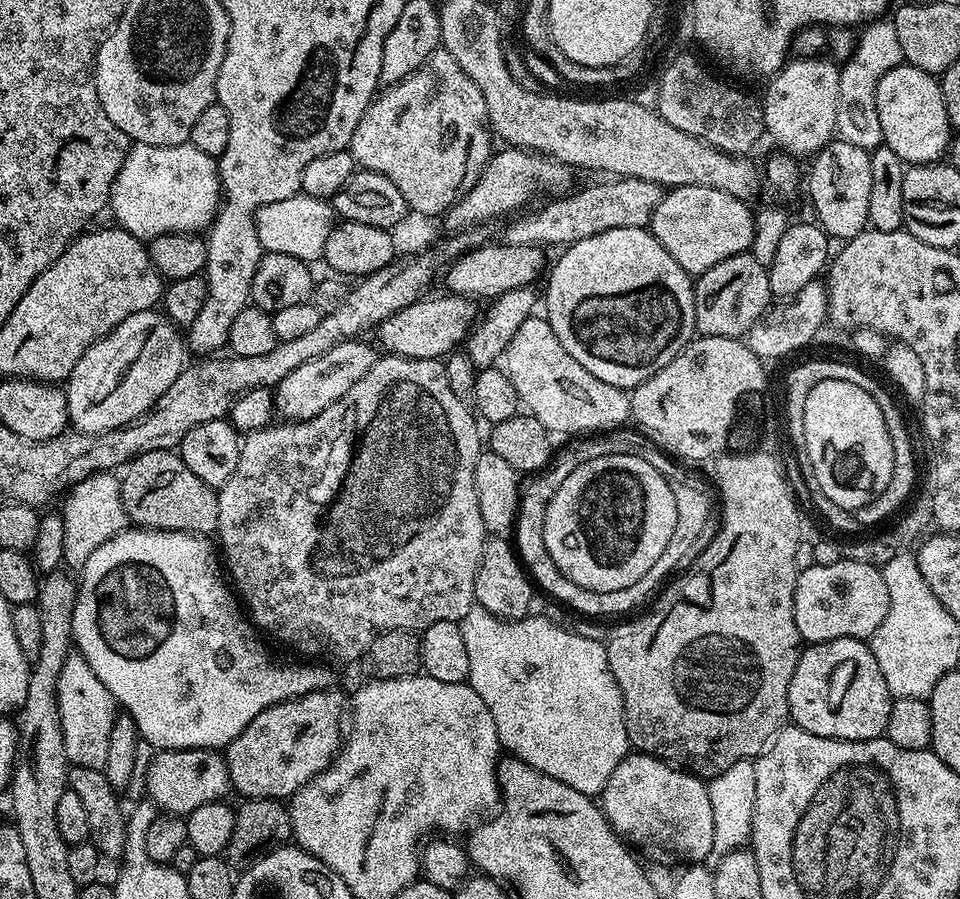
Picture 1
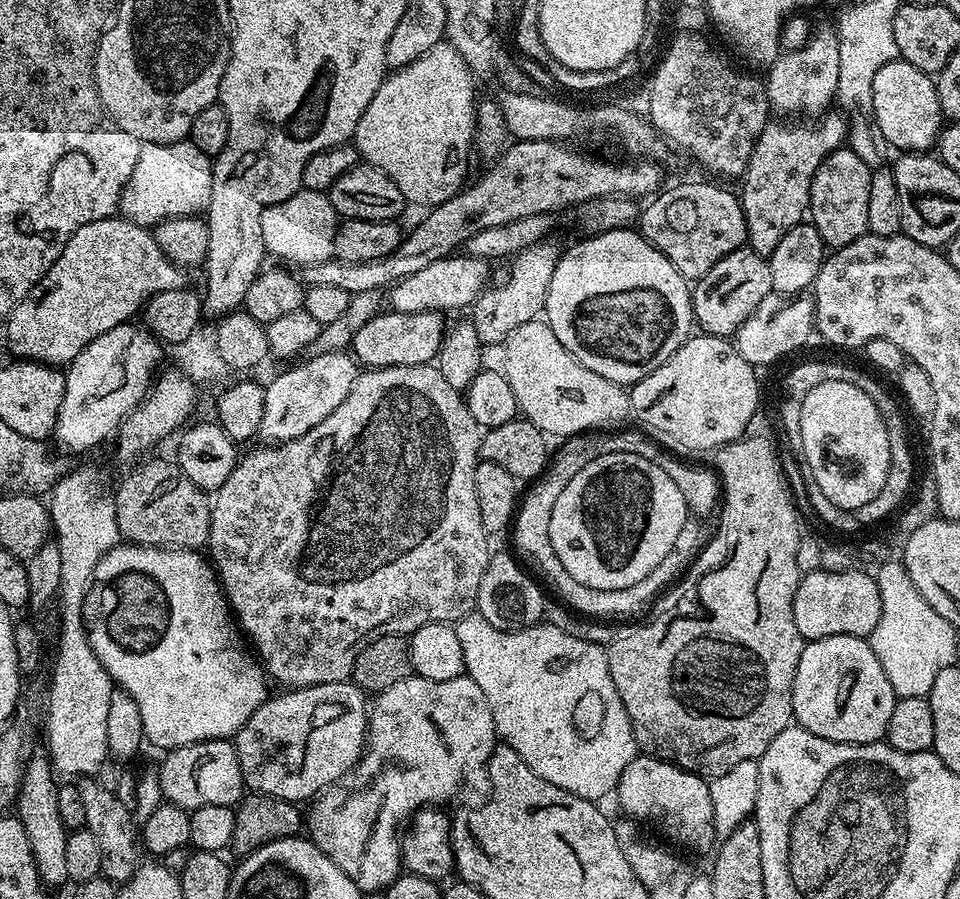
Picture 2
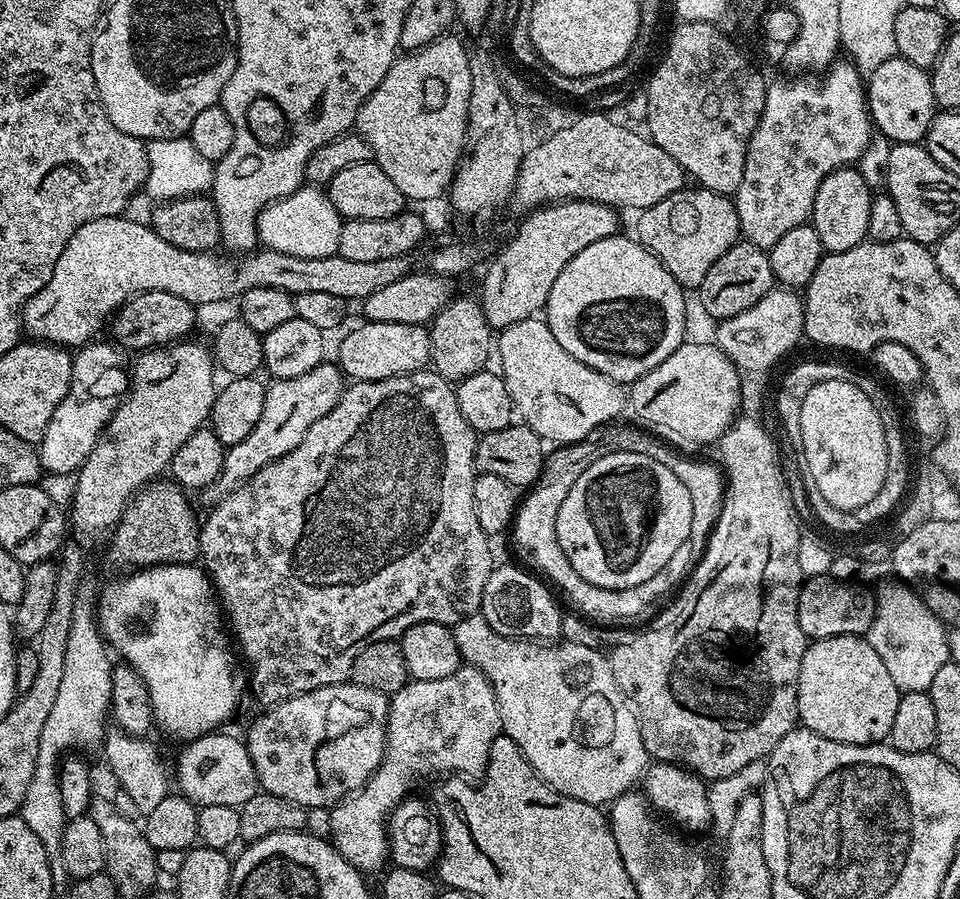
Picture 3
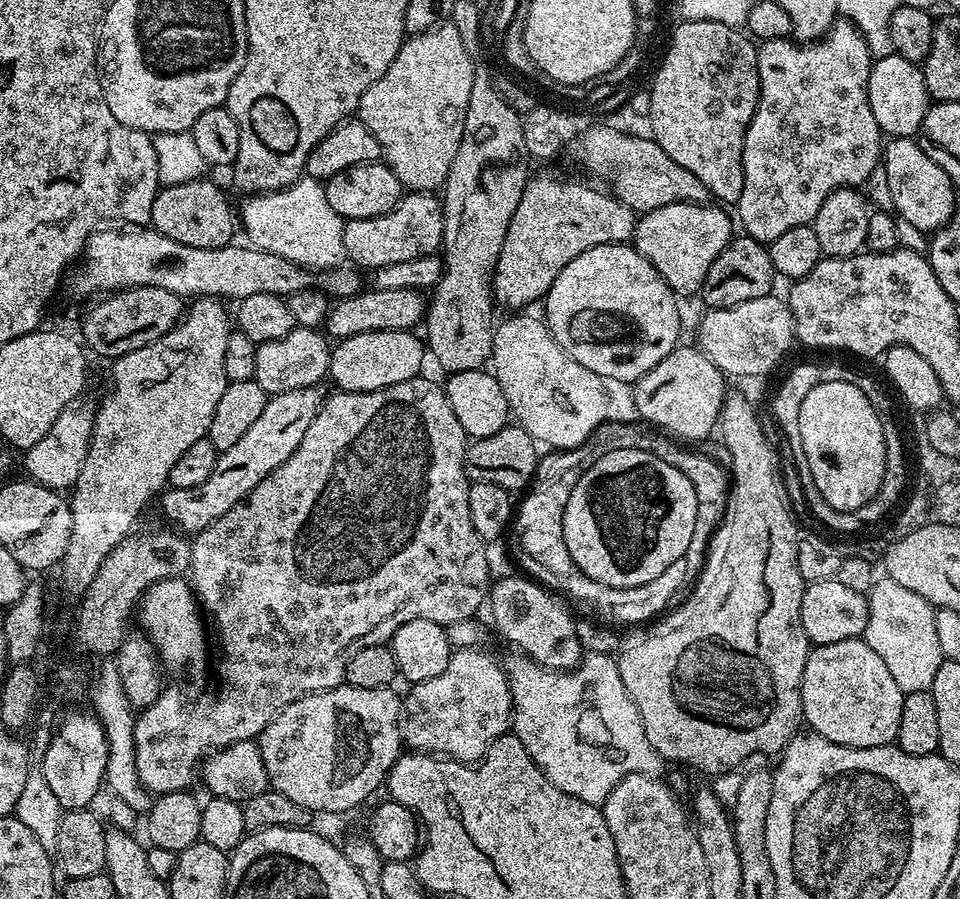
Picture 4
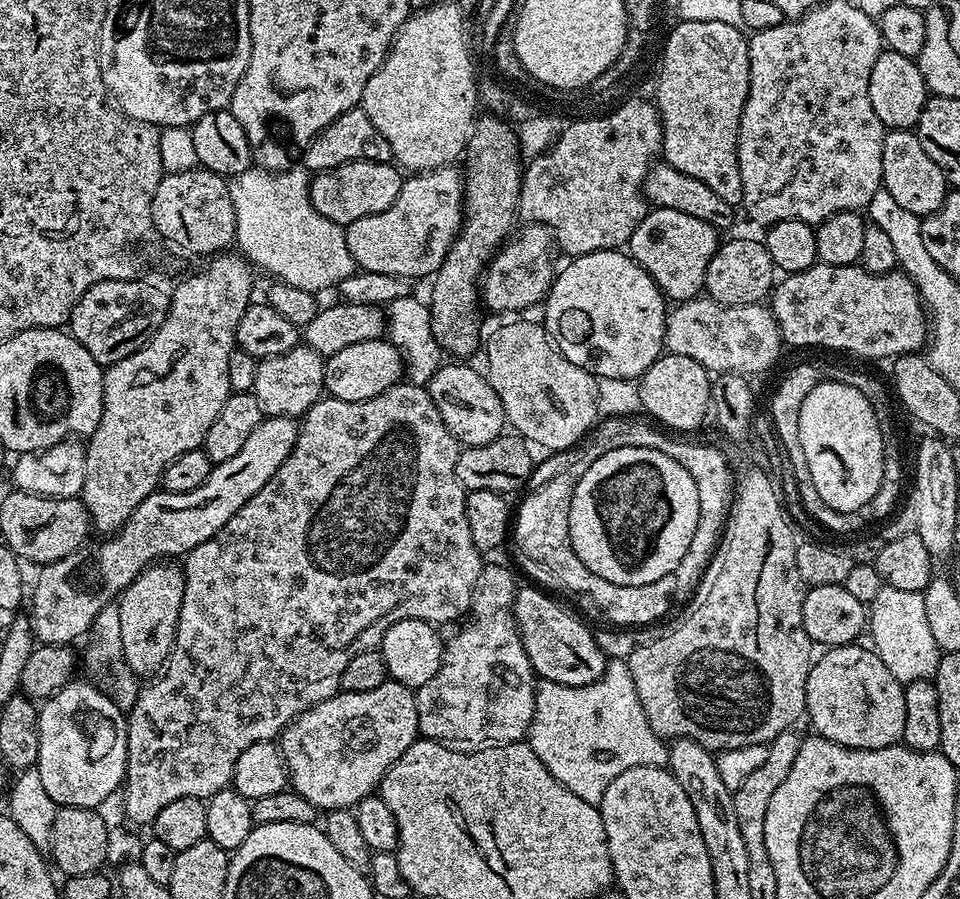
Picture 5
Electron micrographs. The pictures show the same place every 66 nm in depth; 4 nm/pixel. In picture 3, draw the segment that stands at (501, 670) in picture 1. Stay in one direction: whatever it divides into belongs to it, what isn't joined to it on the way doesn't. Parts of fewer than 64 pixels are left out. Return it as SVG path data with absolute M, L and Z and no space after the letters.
M482 615L467 616L462 618L462 622L451 625L454 634L454 642L458 642L458 650L460 651L461 661L465 665L478 669L490 682L492 693L496 695L496 705L498 706L498 714L500 715L500 730L503 735L508 736L514 742L514 746L518 746L518 750L522 750L522 754L526 758L526 762L536 775L548 783L554 790L558 790L562 794L566 794L570 798L578 798L578 802L586 802L597 806L607 805L609 802L616 800L624 792L629 791L633 787L632 784L641 779L644 773L650 767L650 757L646 746L642 742L642 734L640 727L636 721L636 713L628 699L624 697L620 691L618 682L614 682L614 674L608 665L608 656L600 653L598 649L591 648L588 644L560 644L561 642L533 642L528 638L517 638L514 636L503 636L498 634L490 626L490 622L486 622L486 618Z

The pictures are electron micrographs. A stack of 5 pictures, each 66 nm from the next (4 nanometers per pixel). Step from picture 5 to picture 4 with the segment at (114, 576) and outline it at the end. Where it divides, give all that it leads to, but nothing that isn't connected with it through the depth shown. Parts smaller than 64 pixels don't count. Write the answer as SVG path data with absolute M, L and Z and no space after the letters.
M319 387L303 388L302 390L290 390L269 395L266 402L266 410L242 434L241 440L230 450L219 453L214 466L214 474L202 486L197 488L169 487L159 497L158 505L164 511L164 516L173 524L173 529L184 534L201 532L206 526L210 526L226 510L230 510L238 502L242 502L266 478L275 468L282 466L294 450L298 450L298 442L302 442L302 434L310 430L310 422L315 418L316 412L322 403L321 389Z

